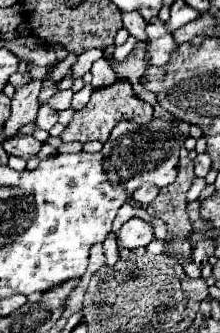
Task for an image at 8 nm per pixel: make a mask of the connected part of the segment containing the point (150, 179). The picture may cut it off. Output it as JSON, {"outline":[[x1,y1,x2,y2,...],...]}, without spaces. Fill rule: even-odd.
{"outline":[[154,118,148,124,132,124,132,122,118,122,112,130,108,142,102,148,104,158,104,172,108,174,110,184,122,186,128,192,128,200,132,200,132,194,142,184,156,184,156,186,168,186,176,178,176,166,178,166,178,152,184,144,184,138,188,138,190,124,178,120,178,118]]}

